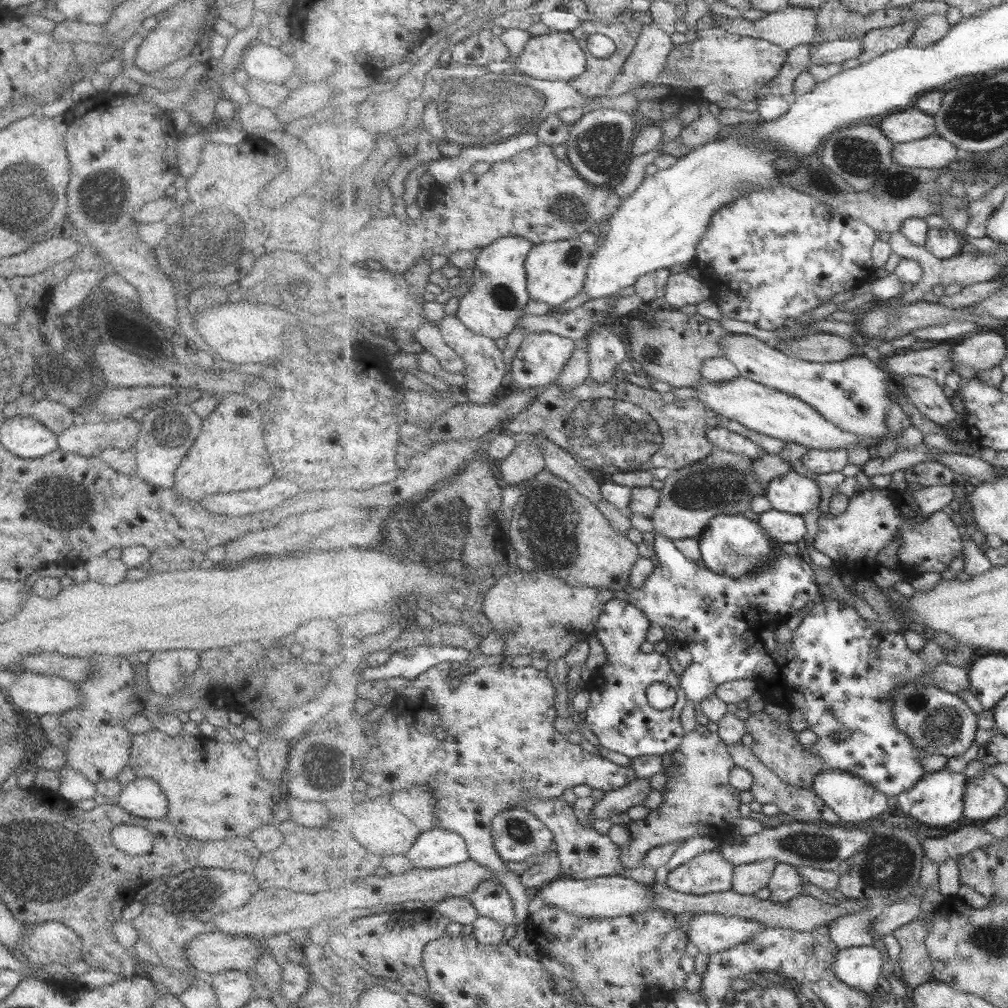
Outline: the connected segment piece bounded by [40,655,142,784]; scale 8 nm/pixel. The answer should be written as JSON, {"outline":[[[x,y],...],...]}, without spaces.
{"outline":[[[91,655],[88,658],[97,676],[90,681],[76,683],[83,697],[83,704],[60,715],[42,715],[40,723],[52,745],[62,747],[65,763],[96,784],[102,780],[117,778],[124,766],[129,764],[132,739],[123,722],[141,714],[142,709],[131,706],[130,695],[135,685],[130,658],[111,655]]]}

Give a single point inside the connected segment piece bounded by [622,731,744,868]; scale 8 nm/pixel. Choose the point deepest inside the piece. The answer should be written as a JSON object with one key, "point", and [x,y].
{"point":[701,800]}

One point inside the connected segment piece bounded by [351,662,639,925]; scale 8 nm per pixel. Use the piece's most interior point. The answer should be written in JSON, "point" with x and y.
{"point":[501,747]}

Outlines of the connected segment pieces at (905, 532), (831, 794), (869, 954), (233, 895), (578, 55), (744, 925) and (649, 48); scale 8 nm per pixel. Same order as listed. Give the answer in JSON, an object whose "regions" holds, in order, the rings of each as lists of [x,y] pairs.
{"regions":[[[[889,488],[868,489],[858,492],[850,498],[848,509],[840,514],[829,514],[820,519],[820,532],[814,541],[816,548],[827,554],[834,560],[836,568],[841,572],[847,572],[852,578],[875,578],[883,568],[878,563],[878,556],[882,548],[886,548],[892,540],[898,540],[900,549],[898,555],[901,566],[913,576],[920,576],[928,573],[939,573],[948,570],[956,558],[965,556],[965,541],[960,535],[960,528],[950,517],[948,510],[937,512],[923,523],[916,523],[913,519],[904,514],[904,502],[901,493]]],[[[828,771],[820,774],[812,789],[831,806],[843,820],[848,822],[866,822],[884,812],[890,811],[890,804],[894,802],[890,797],[879,792],[874,786],[867,784],[862,777],[844,771]]],[[[854,946],[840,951],[840,960],[836,961],[836,976],[850,984],[852,988],[875,993],[876,987],[881,986],[884,977],[884,954],[875,946]]],[[[194,867],[173,877],[170,876],[160,899],[166,910],[178,918],[208,922],[220,913],[244,907],[250,899],[255,898],[254,893],[260,887],[261,884],[255,876],[250,876],[243,870]]],[[[552,31],[549,34],[534,36],[524,54],[515,59],[516,67],[524,74],[540,80],[565,80],[572,82],[588,70],[587,49],[580,44],[574,33]]],[[[697,913],[688,926],[688,936],[700,952],[711,956],[750,943],[766,926],[740,915]]],[[[658,23],[646,24],[636,50],[627,60],[624,72],[612,83],[607,97],[622,96],[634,88],[659,82],[674,48],[672,36]]]]}

